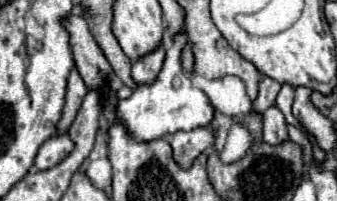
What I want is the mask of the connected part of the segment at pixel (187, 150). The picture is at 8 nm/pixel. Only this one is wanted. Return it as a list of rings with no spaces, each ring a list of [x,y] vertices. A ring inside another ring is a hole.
[[[198,127],[192,131],[178,131],[174,133],[172,139],[172,149],[174,149],[174,159],[188,167],[206,147],[214,145],[214,135],[208,131],[208,127]]]

